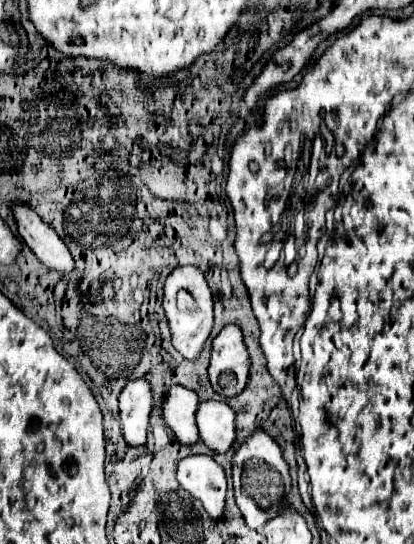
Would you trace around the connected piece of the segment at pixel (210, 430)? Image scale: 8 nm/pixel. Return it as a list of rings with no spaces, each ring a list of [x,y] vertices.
[[[201,401],[197,411],[197,429],[201,441],[213,453],[227,453],[237,443],[235,411],[219,401]]]

